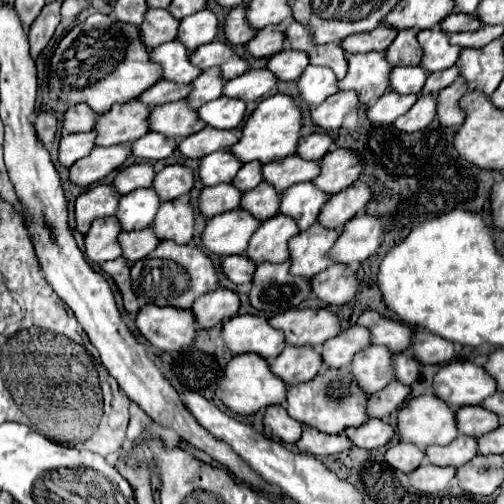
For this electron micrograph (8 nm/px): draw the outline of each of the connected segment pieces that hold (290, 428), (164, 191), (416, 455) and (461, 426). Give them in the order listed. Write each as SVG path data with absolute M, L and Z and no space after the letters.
M270 405L264 413L264 427L284 443L296 443L302 433L302 425L296 423L282 405Z
M170 165L156 173L152 187L158 193L162 201L178 199L180 195L186 195L192 189L194 173L184 165Z
M394 443L384 455L386 463L402 473L412 473L424 461L424 449L410 443Z
M460 407L456 411L456 427L460 433L470 437L480 437L488 431L494 431L500 425L498 415L492 415L492 411L476 407Z

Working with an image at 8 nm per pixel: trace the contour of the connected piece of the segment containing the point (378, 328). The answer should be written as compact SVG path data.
M364 311L358 317L358 325L366 327L370 331L370 343L372 345L384 345L392 353L406 351L408 335L412 335L412 329L408 325L380 317L376 311Z

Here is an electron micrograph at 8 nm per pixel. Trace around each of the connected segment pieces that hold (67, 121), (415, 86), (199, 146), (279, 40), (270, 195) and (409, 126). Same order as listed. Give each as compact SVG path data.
M84 103L70 105L62 117L62 131L64 133L80 133L80 131L90 131L92 123L96 123L98 115L94 111L88 111Z
M396 67L390 73L390 89L400 93L400 95L408 95L408 93L420 93L420 87L424 85L424 79L428 75L424 73L422 67Z
M204 127L202 131L188 135L186 139L178 141L178 151L184 157L200 159L214 151L226 151L230 149L238 139L236 131L216 131L212 127Z
M268 25L264 29L258 29L256 35L244 47L246 47L248 55L262 59L262 57L270 57L270 55L282 51L282 45L284 45L282 25Z
M262 181L256 189L246 191L242 195L240 209L248 211L258 221L266 221L278 213L276 203L280 203L280 195L276 195L276 191L272 191L272 187L268 187L268 183Z
M418 97L408 113L398 117L392 125L402 133L414 133L424 129L436 117L436 97Z

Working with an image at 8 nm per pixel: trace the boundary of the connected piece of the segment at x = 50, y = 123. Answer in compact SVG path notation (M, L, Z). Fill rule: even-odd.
M48 111L48 113L38 113L36 121L34 121L34 127L36 127L36 133L38 137L42 139L42 145L48 145L54 141L56 137L56 127L58 127L58 117L56 113Z

